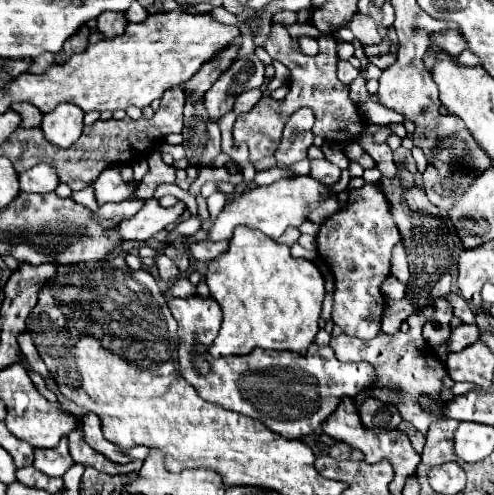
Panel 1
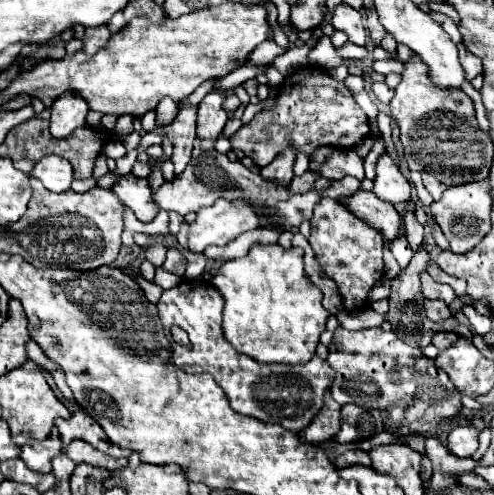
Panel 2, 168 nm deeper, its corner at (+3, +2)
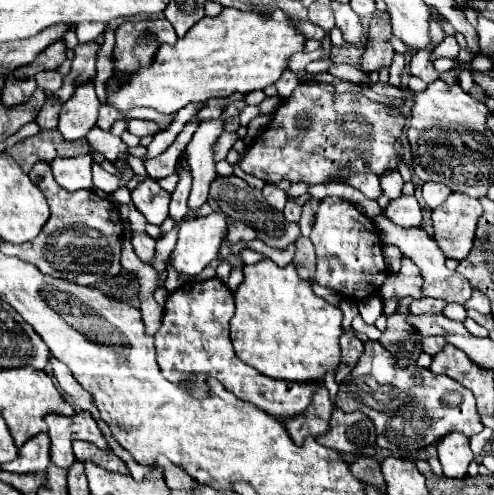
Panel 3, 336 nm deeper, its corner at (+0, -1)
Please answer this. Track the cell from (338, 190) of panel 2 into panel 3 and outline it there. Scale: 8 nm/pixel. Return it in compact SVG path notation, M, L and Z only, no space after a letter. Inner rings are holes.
M315 199L308 200L303 206L301 219L299 221L302 236L310 236L318 207L319 201Z

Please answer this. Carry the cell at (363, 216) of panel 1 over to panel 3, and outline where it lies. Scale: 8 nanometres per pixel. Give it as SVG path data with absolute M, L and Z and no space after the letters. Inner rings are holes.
M327 196L321 200L311 242L317 252L317 276L315 280L321 286L333 288L349 298L365 298L371 292L377 292L387 276L387 266L381 256L381 240L375 232L373 222L363 216L351 202L335 196Z

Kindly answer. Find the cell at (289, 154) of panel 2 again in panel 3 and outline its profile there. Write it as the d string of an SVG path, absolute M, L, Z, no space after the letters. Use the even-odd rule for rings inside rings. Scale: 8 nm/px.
M265 184L265 188L263 188L261 192L263 192L263 196L265 196L267 204L269 204L273 210L283 212L285 202L287 202L287 194L285 194L283 190L279 190L279 188L277 188L277 186L273 186L273 184Z

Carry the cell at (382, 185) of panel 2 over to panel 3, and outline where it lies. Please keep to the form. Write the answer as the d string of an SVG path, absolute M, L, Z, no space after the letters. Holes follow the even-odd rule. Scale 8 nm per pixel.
M401 196L385 208L385 216L403 228L413 228L421 224L421 208L415 198Z

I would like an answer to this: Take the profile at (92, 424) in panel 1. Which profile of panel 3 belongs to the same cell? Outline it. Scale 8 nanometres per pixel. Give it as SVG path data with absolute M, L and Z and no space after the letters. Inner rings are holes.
M79 412L71 418L61 414L47 414L45 422L49 426L47 434L51 438L49 456L51 456L51 462L57 464L59 468L69 468L75 462L73 448L71 448L75 440L89 440L99 448L109 448L91 412Z

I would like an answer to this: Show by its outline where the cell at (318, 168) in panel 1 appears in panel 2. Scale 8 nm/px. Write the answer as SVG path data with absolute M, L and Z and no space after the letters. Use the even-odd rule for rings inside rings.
M306 171L304 175L294 177L292 183L290 183L290 193L306 193L306 191L310 191L310 187L314 187L316 179L318 179L316 171Z

